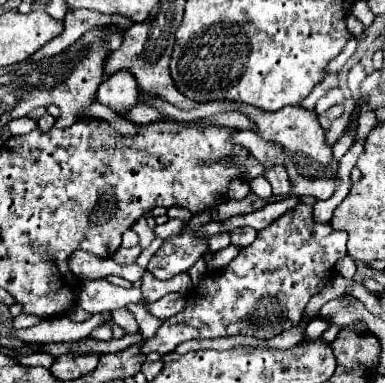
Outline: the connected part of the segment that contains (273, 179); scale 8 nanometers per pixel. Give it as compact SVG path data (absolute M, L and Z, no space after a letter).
M276 166L272 170L266 170L264 176L268 178L268 182L272 184L272 192L274 194L282 194L282 196L288 196L290 194L290 182L288 182L288 174L282 166Z

